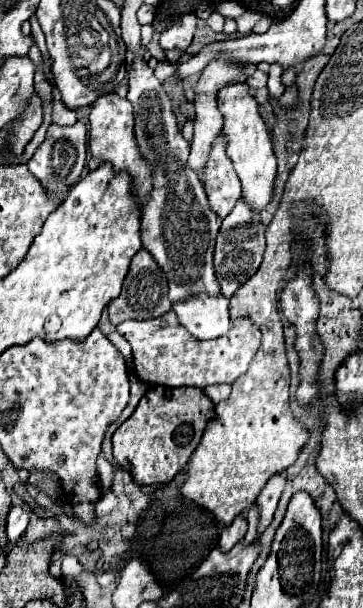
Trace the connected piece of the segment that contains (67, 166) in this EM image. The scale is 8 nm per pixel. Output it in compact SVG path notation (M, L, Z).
M75 123L71 127L59 127L59 125L49 125L45 141L41 143L41 147L35 151L35 155L31 157L31 161L27 163L29 171L41 181L41 185L47 189L47 193L59 195L65 193L69 187L73 187L85 167L87 161L87 145L85 145L85 135L87 135L87 127L83 123Z

